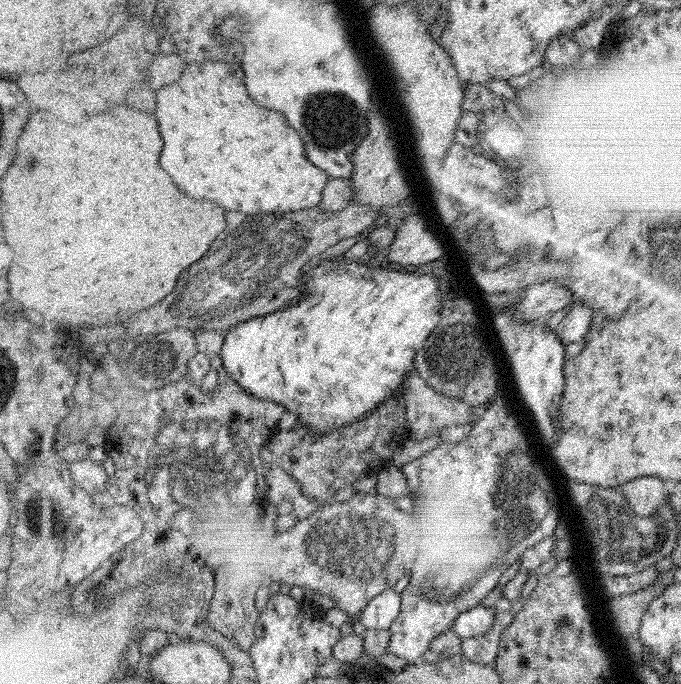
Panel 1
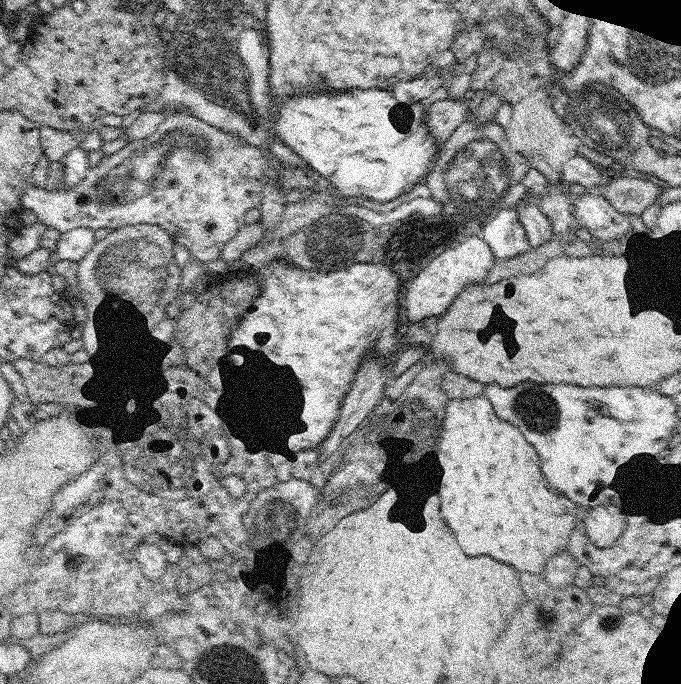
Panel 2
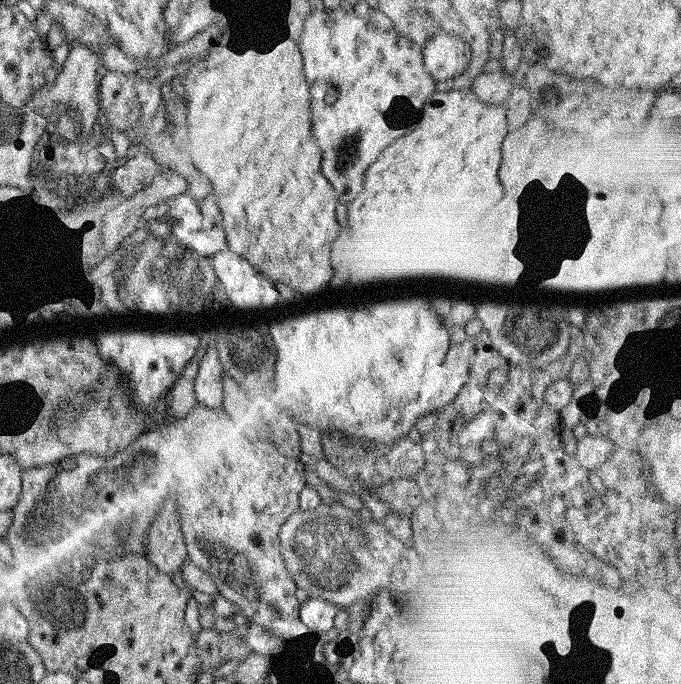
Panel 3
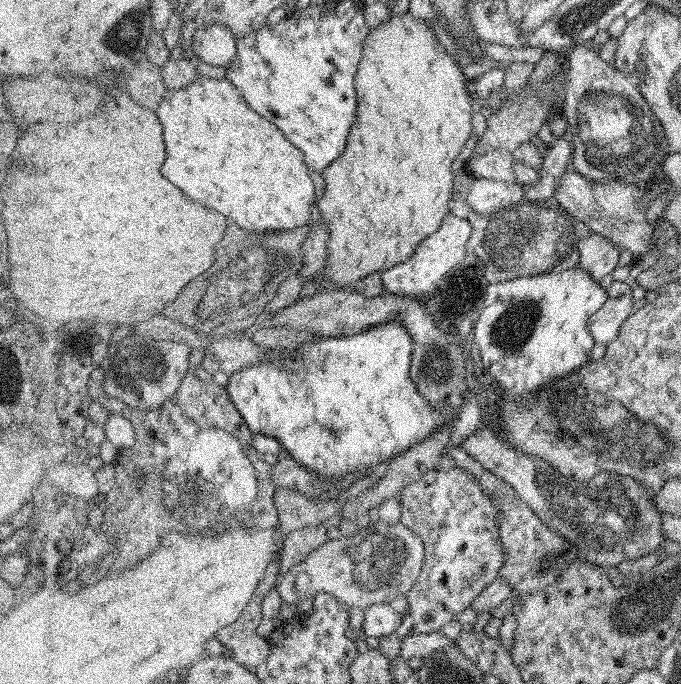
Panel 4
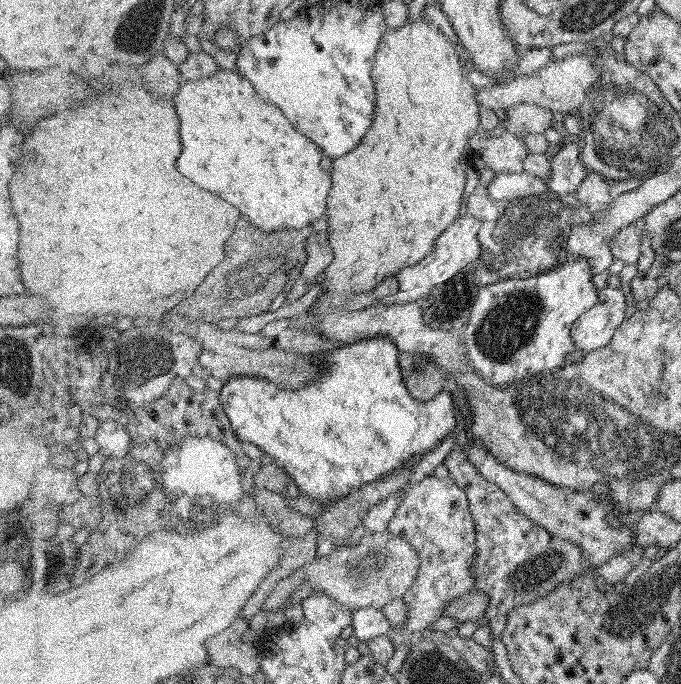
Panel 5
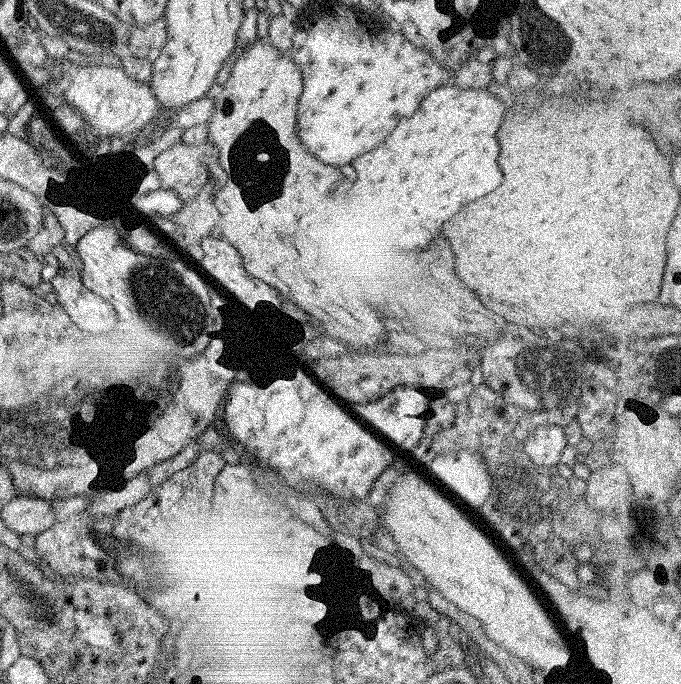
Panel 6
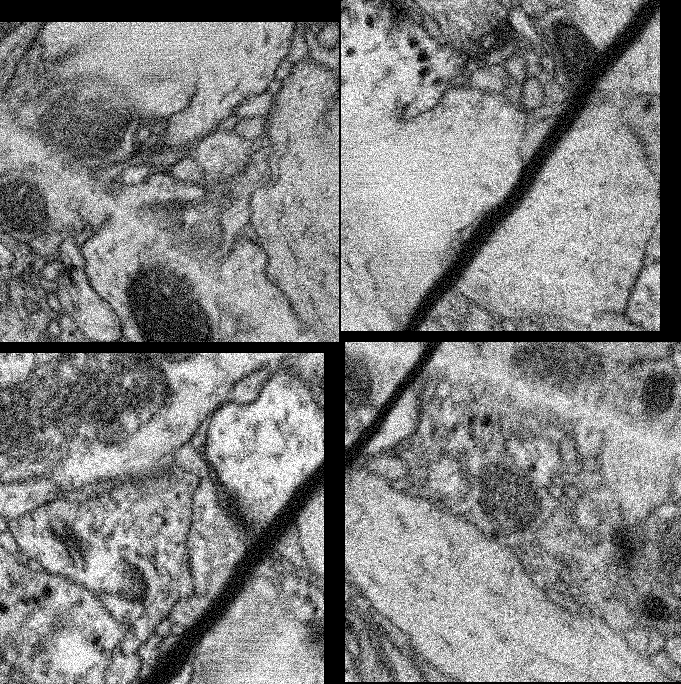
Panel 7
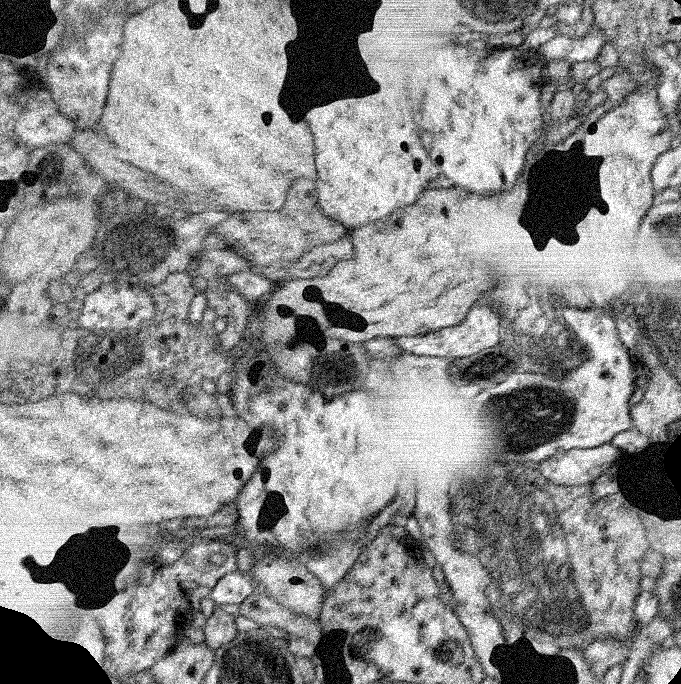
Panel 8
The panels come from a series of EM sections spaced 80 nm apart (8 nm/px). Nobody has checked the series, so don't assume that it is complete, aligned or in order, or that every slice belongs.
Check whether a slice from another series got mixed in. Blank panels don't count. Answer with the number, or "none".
none

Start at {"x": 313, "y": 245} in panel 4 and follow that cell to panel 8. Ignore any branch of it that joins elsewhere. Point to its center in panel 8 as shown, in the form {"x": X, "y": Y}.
{"x": 318, "y": 262}

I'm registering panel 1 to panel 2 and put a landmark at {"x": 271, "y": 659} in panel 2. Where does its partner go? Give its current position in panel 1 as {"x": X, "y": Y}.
{"x": 12, "y": 335}

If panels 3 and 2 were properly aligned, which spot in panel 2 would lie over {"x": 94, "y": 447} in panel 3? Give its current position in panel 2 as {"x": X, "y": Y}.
{"x": 272, "y": 73}

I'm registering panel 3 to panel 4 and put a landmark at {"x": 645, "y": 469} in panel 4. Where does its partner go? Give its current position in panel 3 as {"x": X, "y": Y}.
{"x": 38, "y": 452}

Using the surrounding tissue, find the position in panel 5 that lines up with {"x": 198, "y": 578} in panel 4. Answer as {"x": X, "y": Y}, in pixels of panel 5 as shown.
{"x": 186, "y": 583}

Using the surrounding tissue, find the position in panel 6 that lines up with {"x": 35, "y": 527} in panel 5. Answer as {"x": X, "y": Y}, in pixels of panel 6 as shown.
{"x": 624, "y": 531}

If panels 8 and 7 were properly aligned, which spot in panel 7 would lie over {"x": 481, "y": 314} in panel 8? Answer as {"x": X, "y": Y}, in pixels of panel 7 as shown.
{"x": 253, "y": 254}

